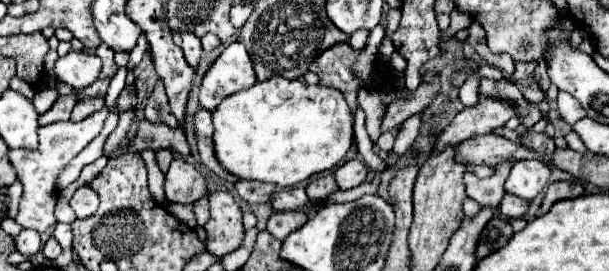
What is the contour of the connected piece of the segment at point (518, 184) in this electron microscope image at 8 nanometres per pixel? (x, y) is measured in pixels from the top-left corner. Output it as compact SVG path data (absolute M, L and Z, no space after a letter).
M538 159L516 161L504 187L506 187L506 193L532 201L548 185L548 179L550 179L548 163Z

